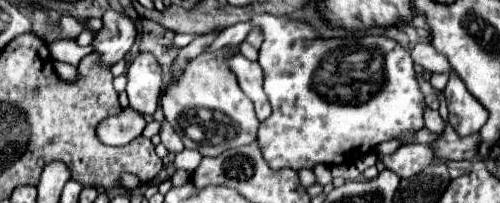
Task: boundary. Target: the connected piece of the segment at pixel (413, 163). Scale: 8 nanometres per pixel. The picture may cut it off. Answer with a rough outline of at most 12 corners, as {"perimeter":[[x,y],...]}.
{"perimeter":[[409,143],[379,163],[411,177],[433,163],[433,151]]}

